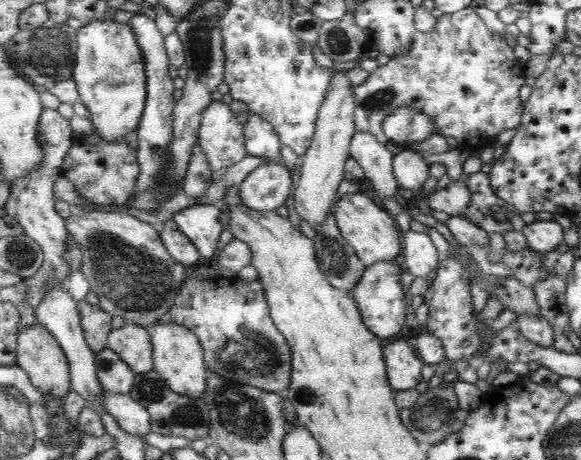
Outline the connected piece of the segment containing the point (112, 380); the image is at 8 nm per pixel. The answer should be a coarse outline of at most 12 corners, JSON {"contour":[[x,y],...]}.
{"contour":[[115,349],[97,357],[109,392],[132,394],[138,374]]}

